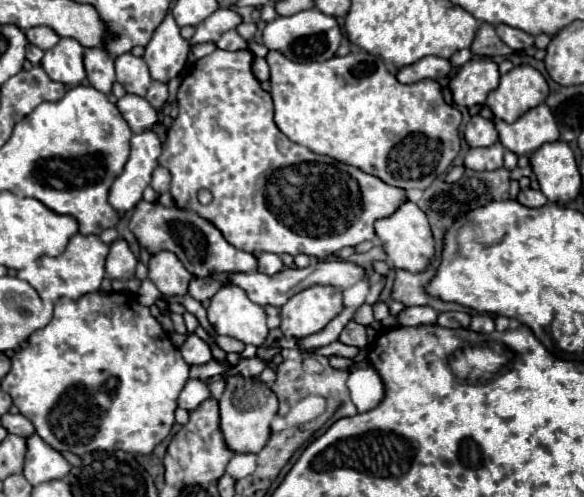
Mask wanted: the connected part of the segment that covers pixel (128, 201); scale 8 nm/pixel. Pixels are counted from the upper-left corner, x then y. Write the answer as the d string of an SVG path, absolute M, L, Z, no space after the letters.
M154 130L134 134L130 144L130 158L124 170L116 176L108 196L110 206L120 214L130 212L142 200L142 192L150 184L150 176L158 166L158 156L162 152L160 138Z

